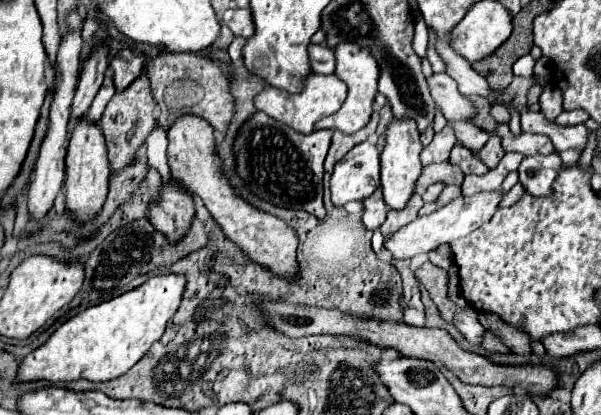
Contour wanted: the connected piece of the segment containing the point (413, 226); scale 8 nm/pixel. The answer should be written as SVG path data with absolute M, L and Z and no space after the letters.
M483 191L483 193L475 193L471 197L461 195L459 199L451 201L449 205L437 209L435 213L431 213L429 217L417 217L413 223L401 227L387 243L385 249L391 251L391 255L395 259L407 259L413 257L417 253L429 253L431 249L443 245L443 243L451 243L459 237L469 235L471 231L479 229L483 223L491 221L491 217L495 215L495 211L499 209L499 203L503 199L501 191Z

